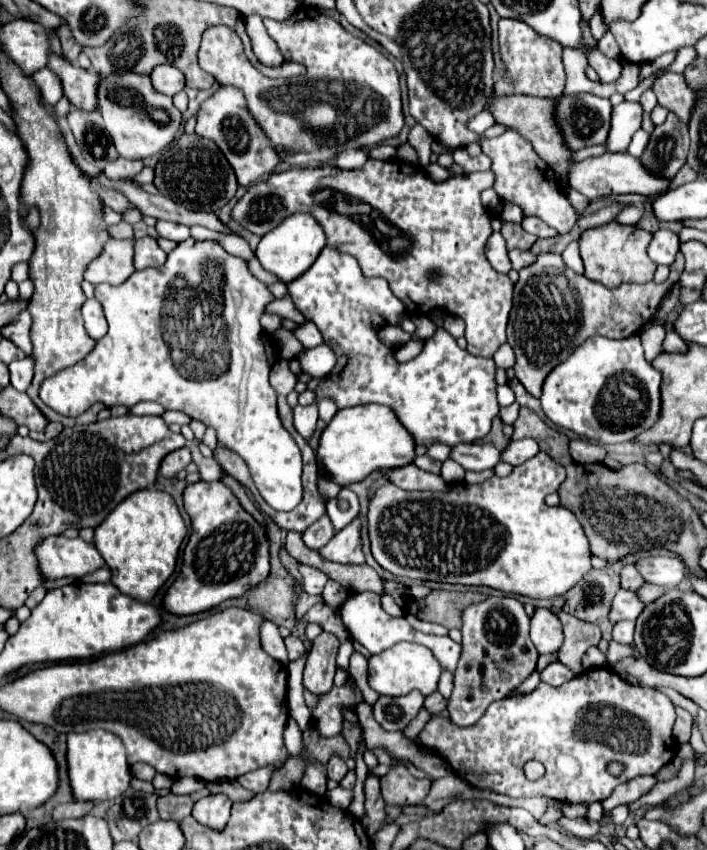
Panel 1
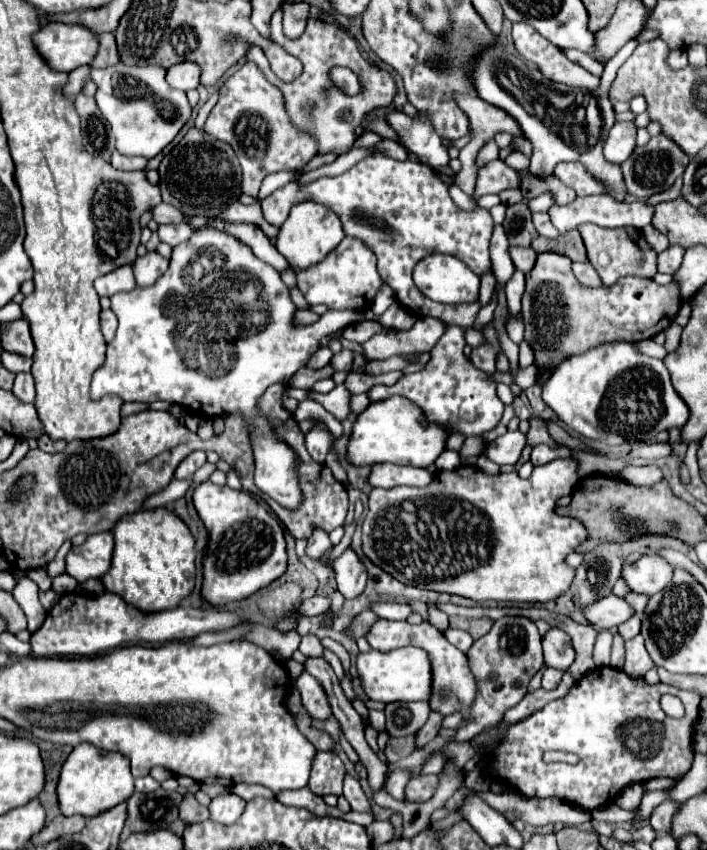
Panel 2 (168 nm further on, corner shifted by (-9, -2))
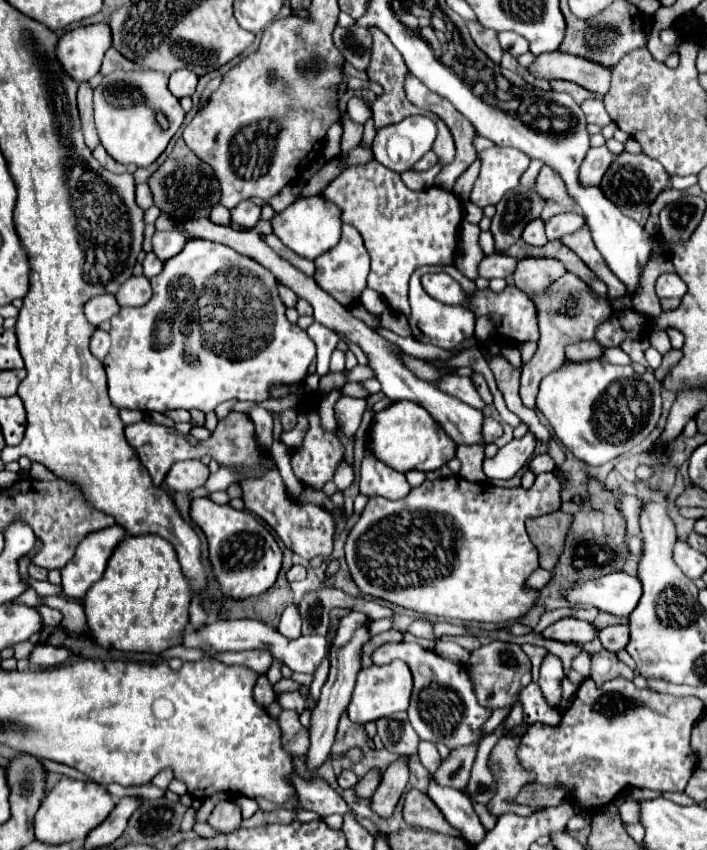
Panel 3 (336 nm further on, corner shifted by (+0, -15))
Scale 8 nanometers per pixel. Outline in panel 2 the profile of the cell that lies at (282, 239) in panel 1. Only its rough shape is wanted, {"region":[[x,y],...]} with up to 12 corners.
{"region":[[314,200],[298,202],[276,250],[308,268],[344,238],[340,218]]}

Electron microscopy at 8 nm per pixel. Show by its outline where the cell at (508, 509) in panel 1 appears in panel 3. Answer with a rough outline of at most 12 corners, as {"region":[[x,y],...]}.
{"region":[[425,481],[369,499],[345,543],[357,587],[423,615],[529,613],[531,489]]}

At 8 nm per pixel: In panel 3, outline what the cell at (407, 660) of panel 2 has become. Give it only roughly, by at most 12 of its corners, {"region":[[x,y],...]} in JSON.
{"region":[[407,663],[357,673],[347,707],[355,723],[407,711]]}

